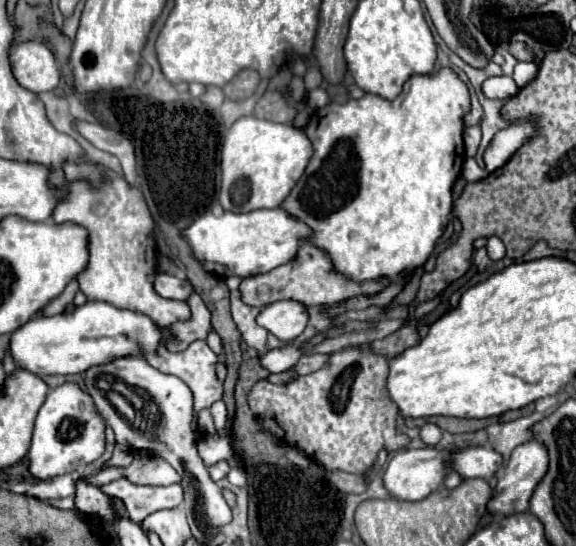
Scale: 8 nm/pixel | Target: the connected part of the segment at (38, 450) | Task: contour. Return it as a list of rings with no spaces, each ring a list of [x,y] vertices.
[[[74,383],[50,389],[38,411],[32,445],[28,451],[28,471],[32,477],[50,479],[70,473],[82,465],[96,461],[104,453],[104,421],[98,417],[92,397]]]

